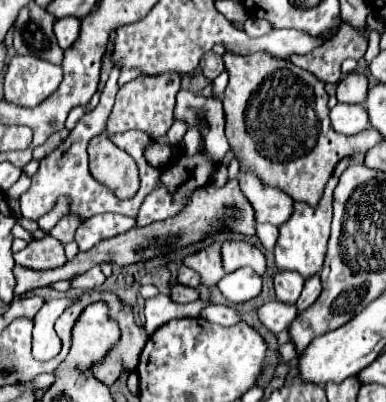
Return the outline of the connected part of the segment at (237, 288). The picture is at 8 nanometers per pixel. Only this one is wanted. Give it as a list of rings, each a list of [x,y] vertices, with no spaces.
[[[244,266],[244,268],[238,268],[230,274],[226,274],[218,282],[218,288],[228,298],[228,302],[240,304],[240,302],[248,302],[260,294],[262,278],[252,268]]]

